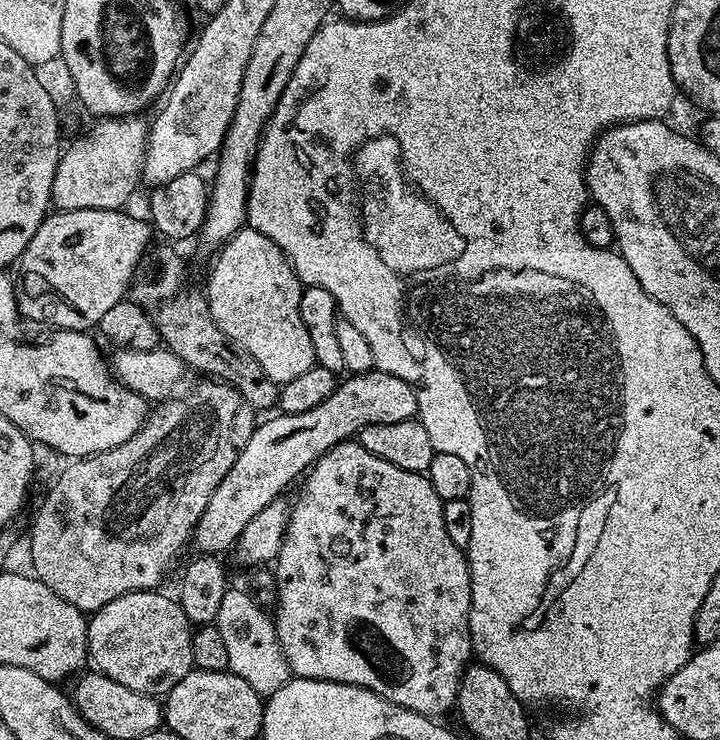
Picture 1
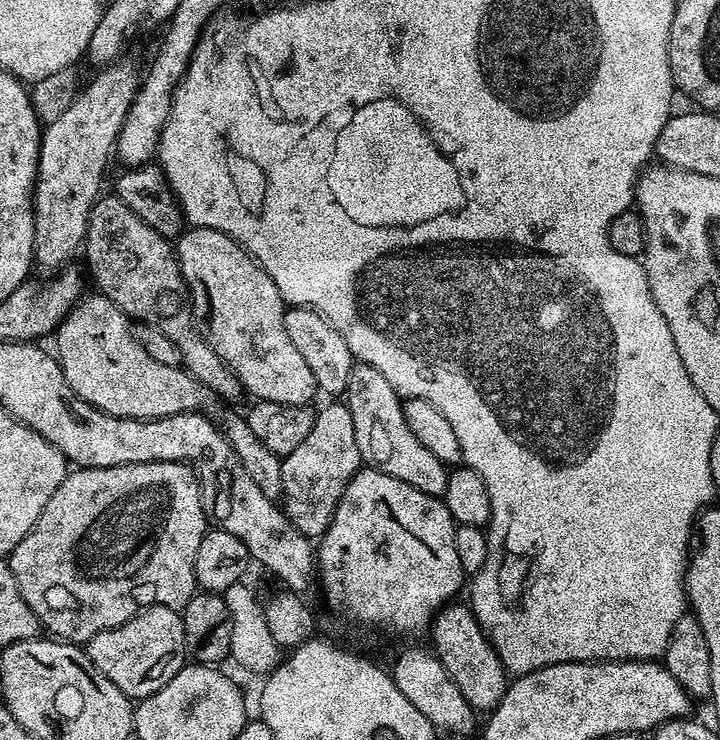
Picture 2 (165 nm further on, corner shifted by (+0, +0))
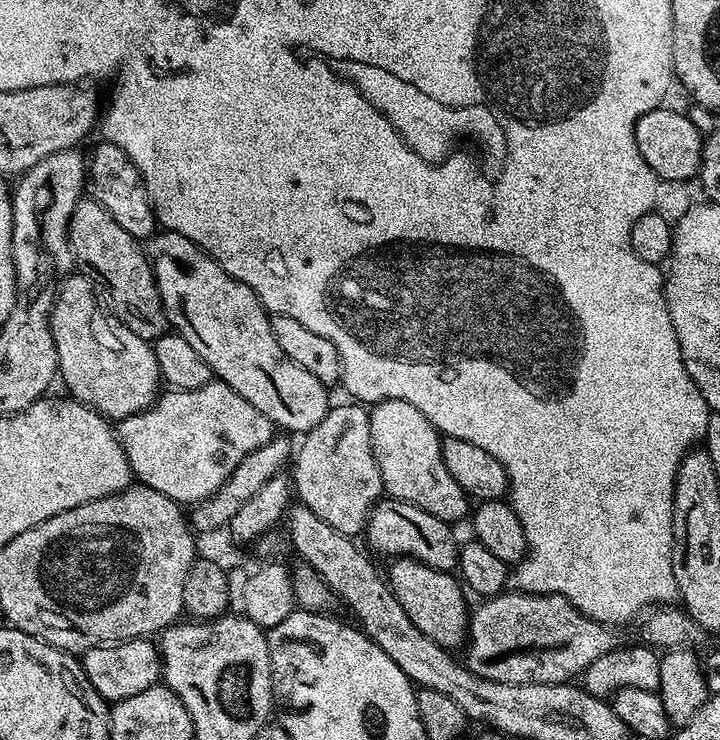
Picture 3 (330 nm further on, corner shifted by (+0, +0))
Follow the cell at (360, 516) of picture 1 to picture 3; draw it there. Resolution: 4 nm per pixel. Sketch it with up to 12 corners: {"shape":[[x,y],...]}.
{"shape":[[384,498],[367,547],[452,572],[458,543],[445,521]]}

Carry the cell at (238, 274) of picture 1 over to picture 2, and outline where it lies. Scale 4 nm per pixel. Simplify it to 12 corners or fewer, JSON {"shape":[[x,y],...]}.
{"shape":[[226,234],[175,241],[192,319],[256,400],[311,405],[278,286]]}

